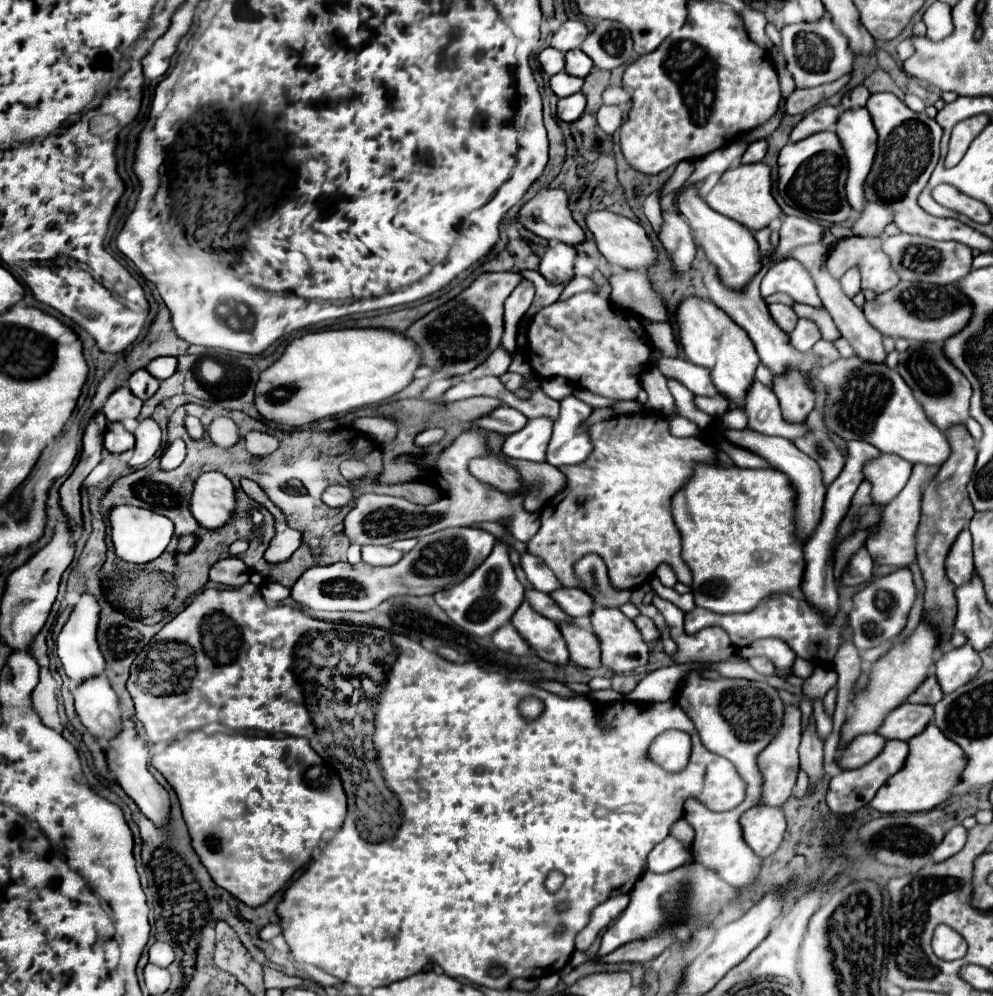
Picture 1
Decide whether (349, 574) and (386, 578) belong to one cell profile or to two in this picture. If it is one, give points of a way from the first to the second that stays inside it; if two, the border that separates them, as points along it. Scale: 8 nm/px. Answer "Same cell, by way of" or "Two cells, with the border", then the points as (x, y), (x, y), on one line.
Same cell, by way of (368, 578)

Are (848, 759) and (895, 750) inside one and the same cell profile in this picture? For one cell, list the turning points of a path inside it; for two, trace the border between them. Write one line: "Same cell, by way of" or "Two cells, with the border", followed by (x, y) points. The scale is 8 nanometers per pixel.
Two cells, with the border (842, 770), (857, 769), (858, 767), (863, 767), (866, 763), (872, 762), (872, 759), (875, 759), (884, 750), (887, 740)

